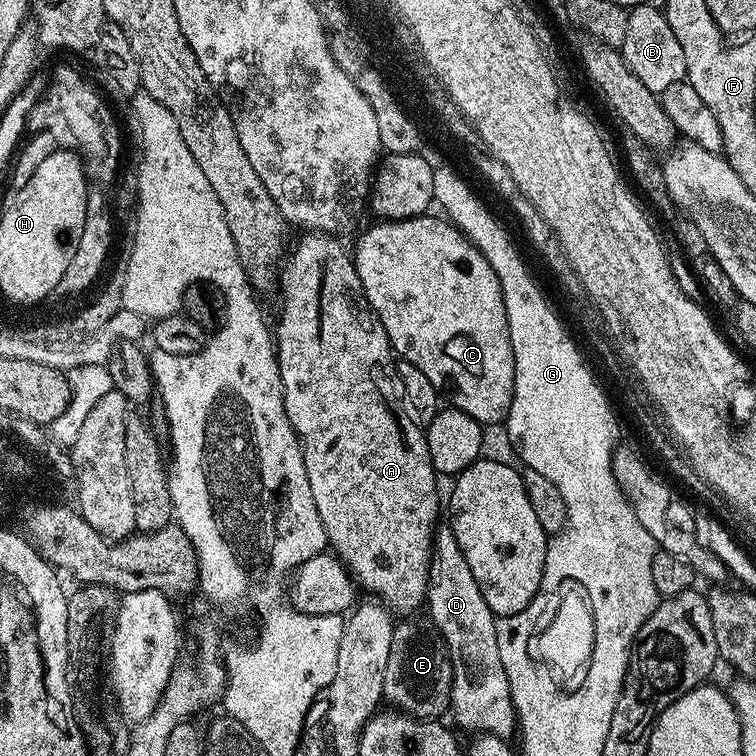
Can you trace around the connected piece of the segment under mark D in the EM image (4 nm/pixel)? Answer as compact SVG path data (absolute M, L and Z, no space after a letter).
M448 526L437 527L434 532L432 561L428 564L427 608L433 626L444 639L452 665L450 716L452 712L455 727L465 728L469 734L510 737L516 719L506 674L498 658L497 617L493 616L490 606L486 606L486 598L482 598L470 574L470 566L466 566L464 555Z

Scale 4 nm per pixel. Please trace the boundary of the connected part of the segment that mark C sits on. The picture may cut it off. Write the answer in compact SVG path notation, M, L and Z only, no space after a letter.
M432 215L411 216L405 220L372 222L376 224L370 225L361 234L360 241L356 244L356 252L354 248L354 259L356 261L356 273L362 282L364 299L368 307L371 308L373 316L382 322L393 353L399 359L418 366L418 370L422 370L422 374L426 374L426 378L430 378L430 386L434 386L443 399L445 396L448 399L445 401L451 407L470 414L470 418L474 418L482 426L496 424L499 420L501 423L508 415L508 407L512 401L512 387L514 386L514 350L510 346L510 330L506 322L506 306L502 298L502 286L498 282L490 262L486 262L486 258L468 241L468 237L447 219L441 218L439 215L436 215L437 217Z

